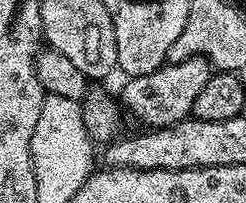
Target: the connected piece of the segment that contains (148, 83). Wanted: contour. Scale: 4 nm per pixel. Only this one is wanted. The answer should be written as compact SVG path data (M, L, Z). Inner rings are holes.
M193 57L192 59L184 59L180 63L161 65L159 69L152 71L148 75L131 77L125 82L127 85L123 87L122 97L120 96L121 108L127 114L130 112L142 124L139 126L149 127L150 129L167 129L169 125L175 125L187 120L193 114L196 95L200 95L204 83L208 83L211 72L212 66L204 57Z

